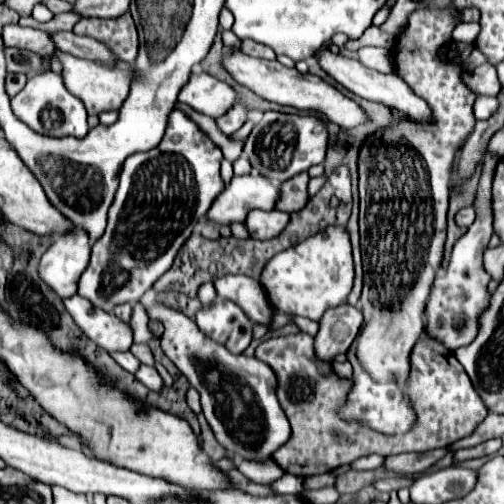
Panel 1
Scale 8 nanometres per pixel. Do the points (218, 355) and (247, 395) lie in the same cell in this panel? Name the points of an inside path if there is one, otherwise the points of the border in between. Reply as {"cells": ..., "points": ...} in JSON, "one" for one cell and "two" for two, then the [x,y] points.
{"cells":"one","points":[[241,372]]}

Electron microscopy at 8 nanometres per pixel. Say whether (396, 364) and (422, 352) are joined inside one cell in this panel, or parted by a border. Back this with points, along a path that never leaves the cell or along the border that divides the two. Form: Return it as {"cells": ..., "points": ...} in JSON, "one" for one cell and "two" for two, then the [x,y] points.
{"cells":"two","points":[[409,402],[404,394],[410,373],[409,355],[412,354],[413,347],[422,337],[422,334],[425,333]]}

